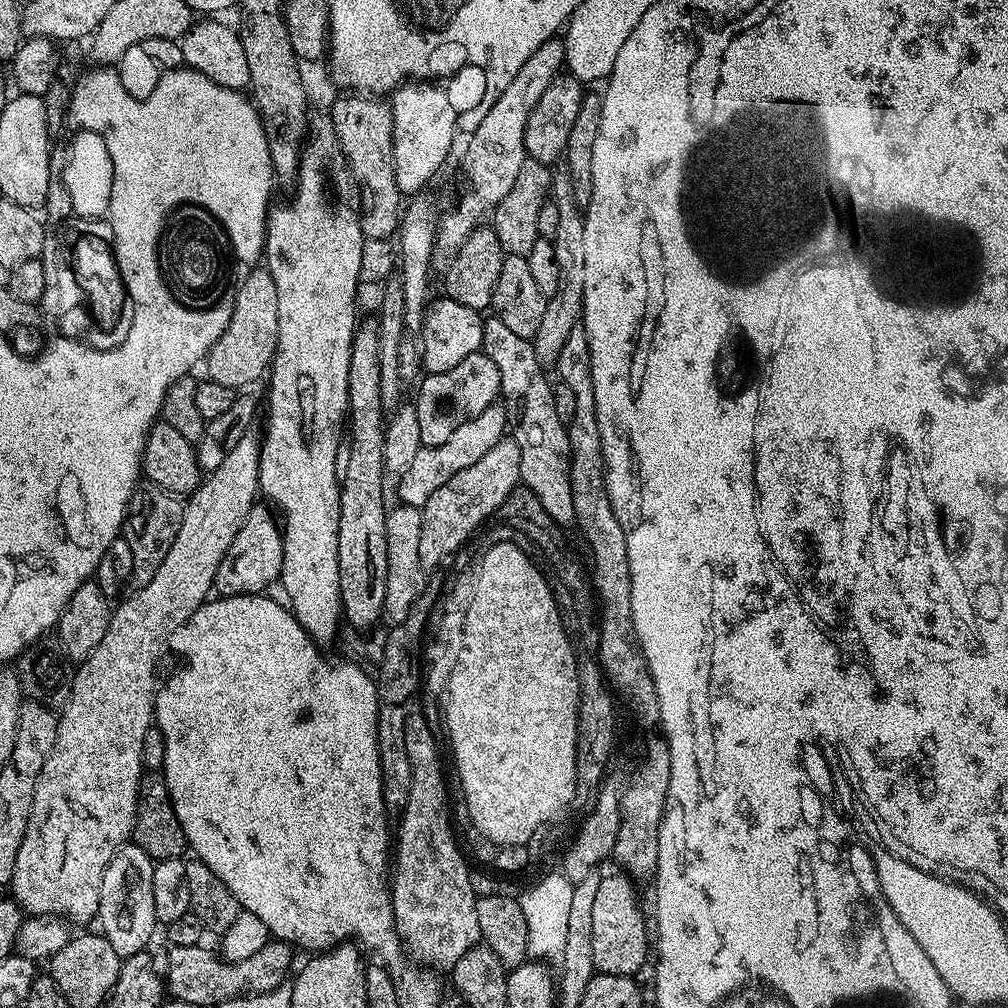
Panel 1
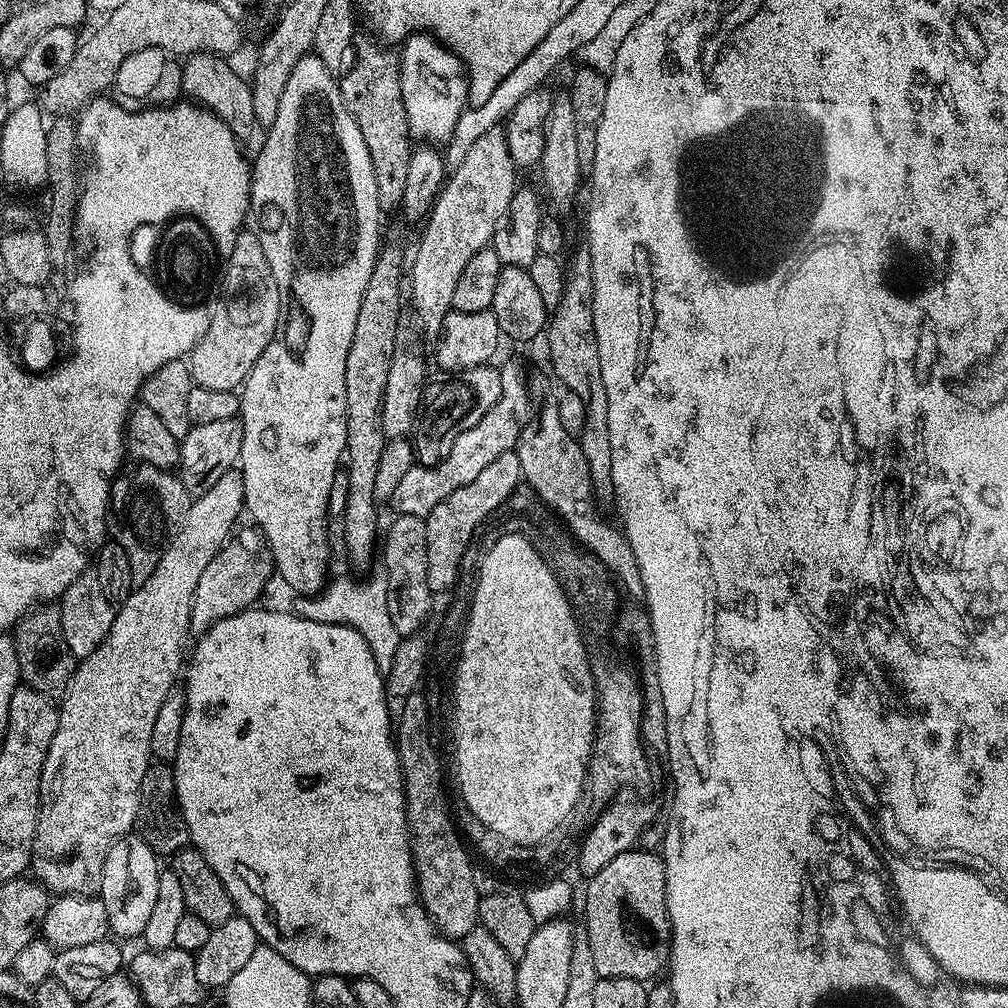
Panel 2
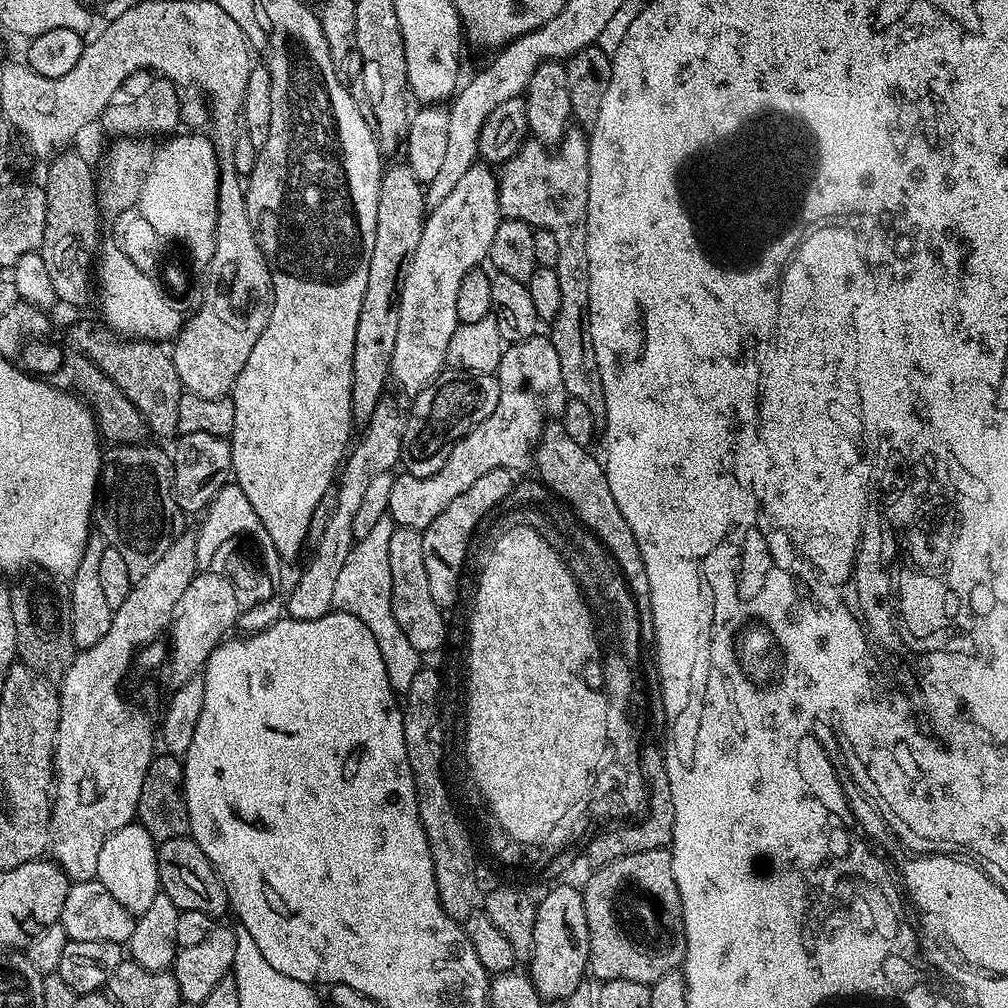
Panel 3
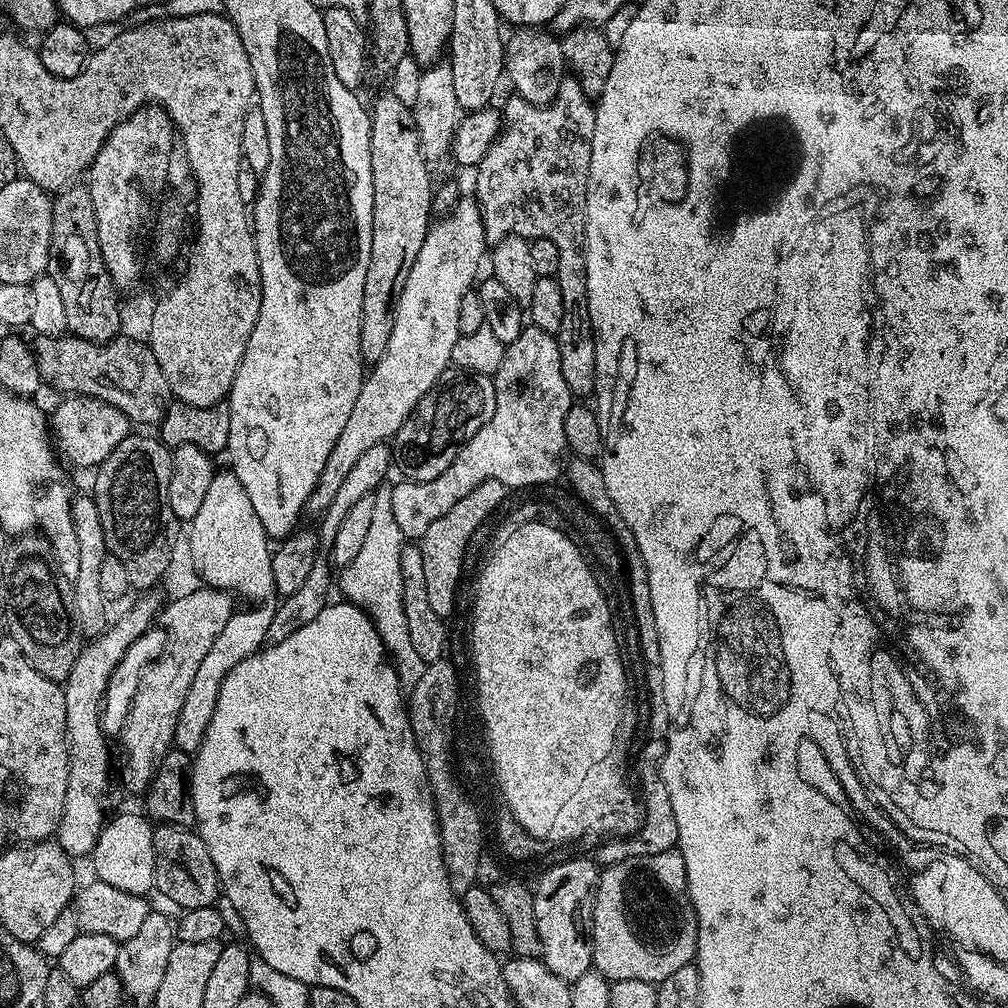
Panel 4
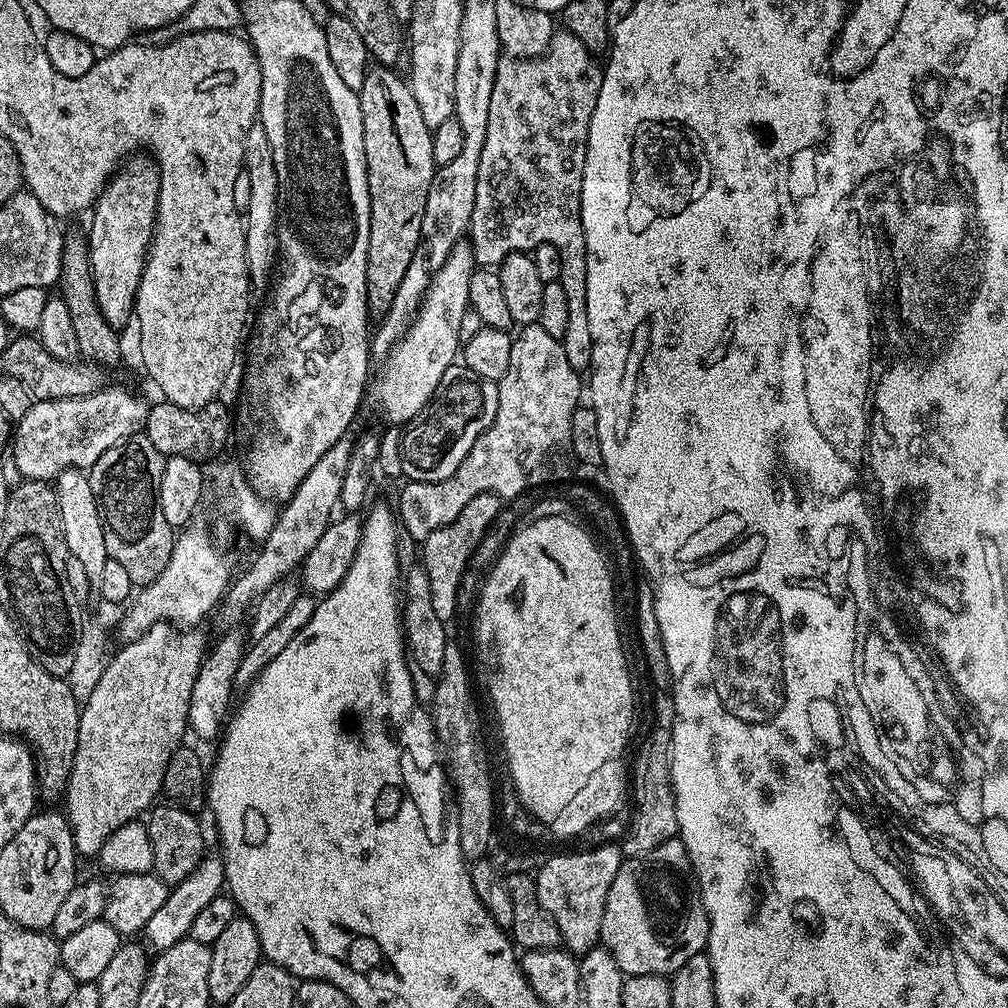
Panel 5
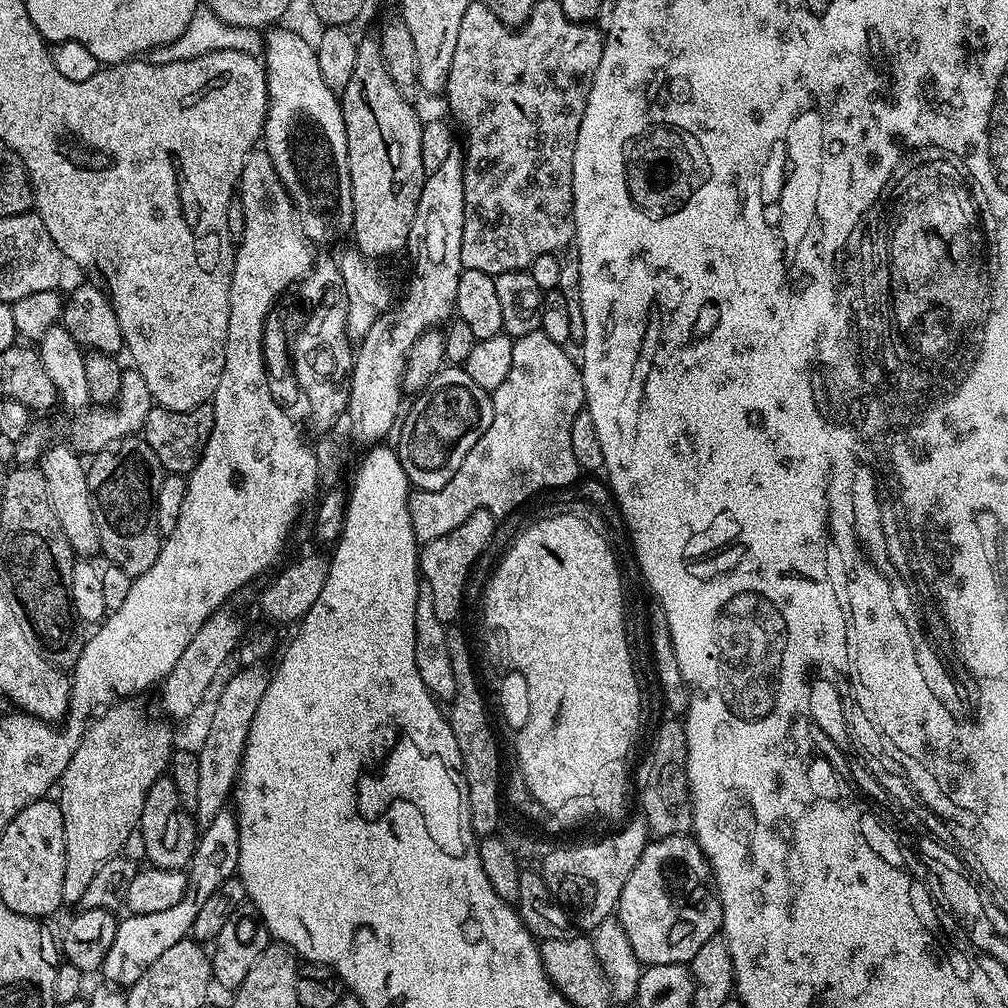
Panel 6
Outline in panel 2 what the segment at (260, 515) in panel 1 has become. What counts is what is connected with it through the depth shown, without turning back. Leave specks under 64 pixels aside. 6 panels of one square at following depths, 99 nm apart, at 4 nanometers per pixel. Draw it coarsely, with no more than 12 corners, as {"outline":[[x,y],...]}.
{"outline":[[237,527],[202,570],[188,627],[257,603],[274,576],[259,528]]}

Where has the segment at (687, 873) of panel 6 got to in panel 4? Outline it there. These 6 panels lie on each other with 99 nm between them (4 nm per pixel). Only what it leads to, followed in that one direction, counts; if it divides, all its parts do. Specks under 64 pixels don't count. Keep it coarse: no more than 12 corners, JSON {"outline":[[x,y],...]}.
{"outline":[[679,850],[609,864],[592,967],[660,985],[693,963]]}

